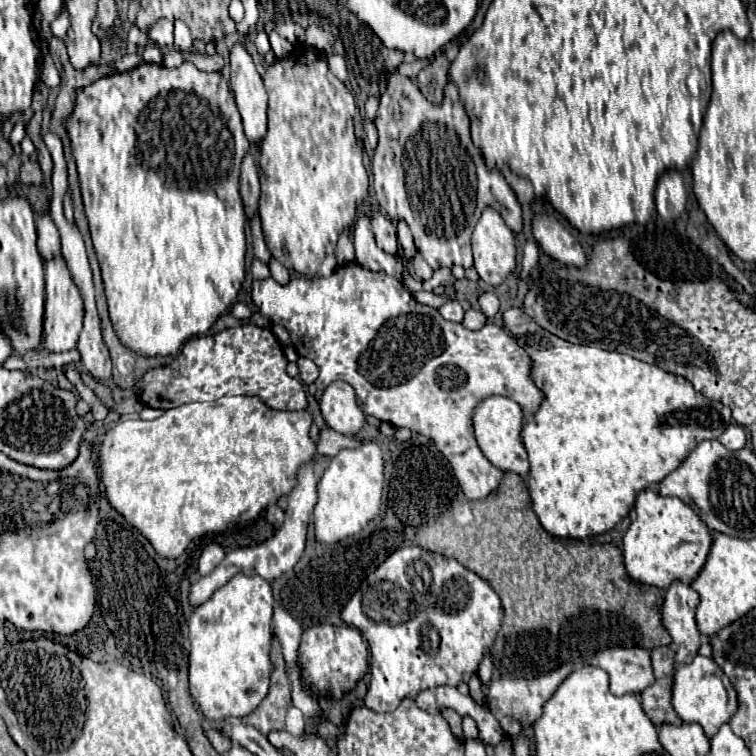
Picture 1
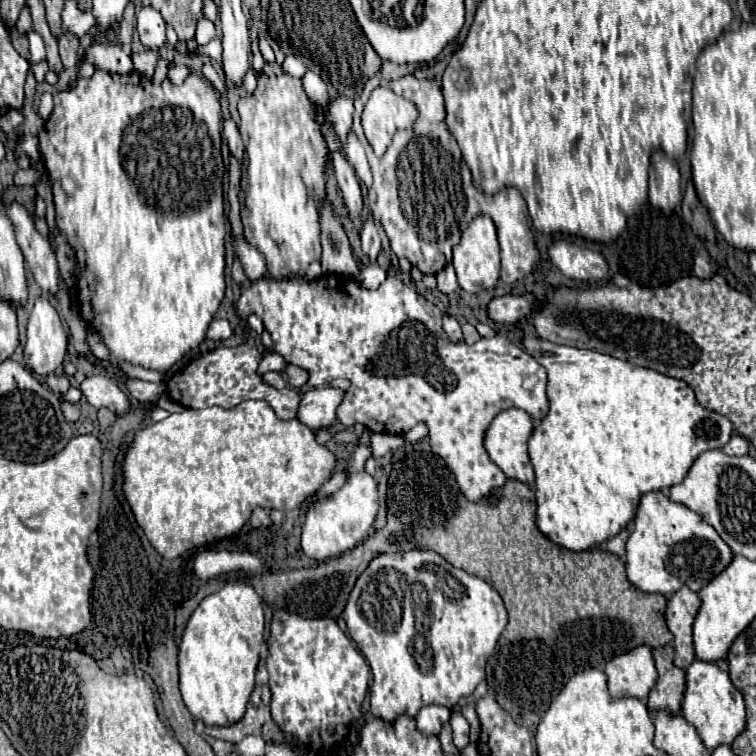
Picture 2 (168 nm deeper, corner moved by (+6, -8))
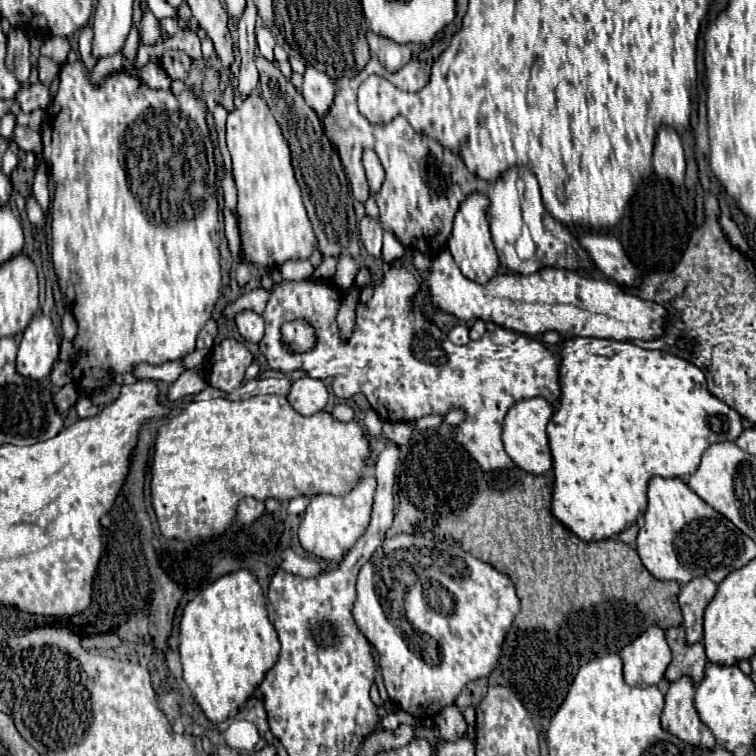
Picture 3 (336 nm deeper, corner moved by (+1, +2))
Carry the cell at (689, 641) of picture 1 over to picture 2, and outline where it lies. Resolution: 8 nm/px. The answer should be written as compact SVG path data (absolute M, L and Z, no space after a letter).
M682 587L676 591L666 607L666 623L674 635L674 665L686 669L694 661L694 647L692 647L692 623L700 609L698 593Z

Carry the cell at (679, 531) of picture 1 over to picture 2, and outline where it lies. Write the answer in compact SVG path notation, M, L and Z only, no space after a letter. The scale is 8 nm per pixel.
M662 491L642 495L634 525L626 543L626 573L628 579L646 593L672 595L682 585L700 591L722 573L734 557L732 549L722 541L714 527L686 505L670 501Z

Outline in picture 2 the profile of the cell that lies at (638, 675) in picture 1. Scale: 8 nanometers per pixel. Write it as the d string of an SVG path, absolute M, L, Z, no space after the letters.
M640 645L630 653L614 657L610 663L606 663L606 675L608 689L614 699L636 697L646 701L658 677L652 659L652 649Z

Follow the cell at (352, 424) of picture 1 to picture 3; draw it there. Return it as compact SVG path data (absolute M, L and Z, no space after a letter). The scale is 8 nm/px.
M303 377L293 381L291 391L287 395L291 407L301 413L301 415L315 415L317 411L323 411L329 399L327 387L323 381L319 379L311 379L311 377Z

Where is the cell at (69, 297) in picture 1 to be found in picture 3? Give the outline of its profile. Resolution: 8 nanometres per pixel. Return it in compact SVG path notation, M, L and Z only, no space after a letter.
M35 315L19 345L17 371L31 379L47 377L59 355L59 341L53 319L47 315Z

